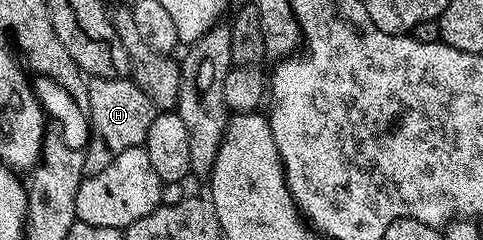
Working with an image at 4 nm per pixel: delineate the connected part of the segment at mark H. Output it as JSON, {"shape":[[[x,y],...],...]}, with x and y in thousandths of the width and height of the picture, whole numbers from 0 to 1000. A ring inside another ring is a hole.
{"shape":[[[188,325],[178,350],[182,371],[182,438],[176,458],[184,483],[186,579],[178,600],[174,713],[178,729],[207,721],[207,704],[224,704],[232,671],[257,621],[273,621],[300,600],[306,538],[323,475],[319,429],[277,346],[275,325],[248,329]]]}

